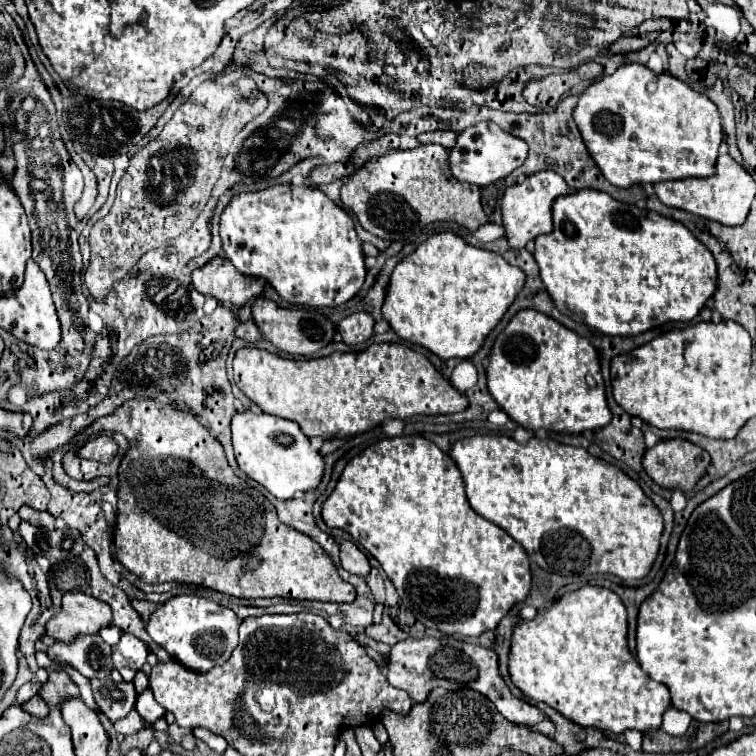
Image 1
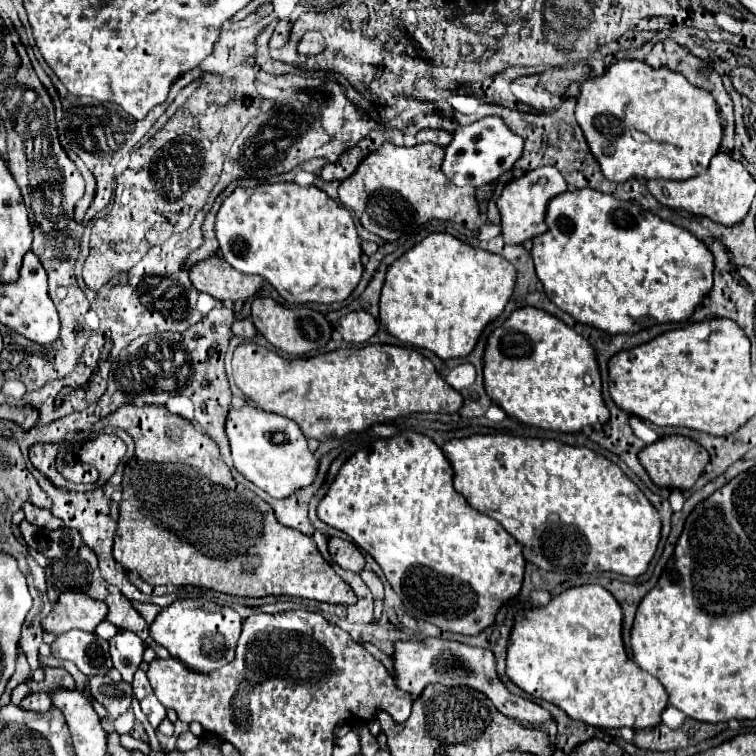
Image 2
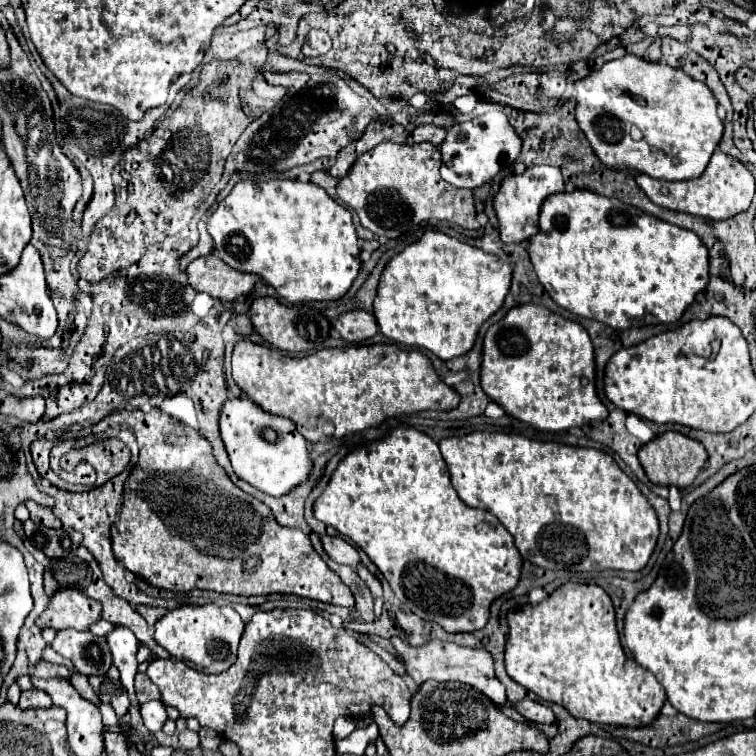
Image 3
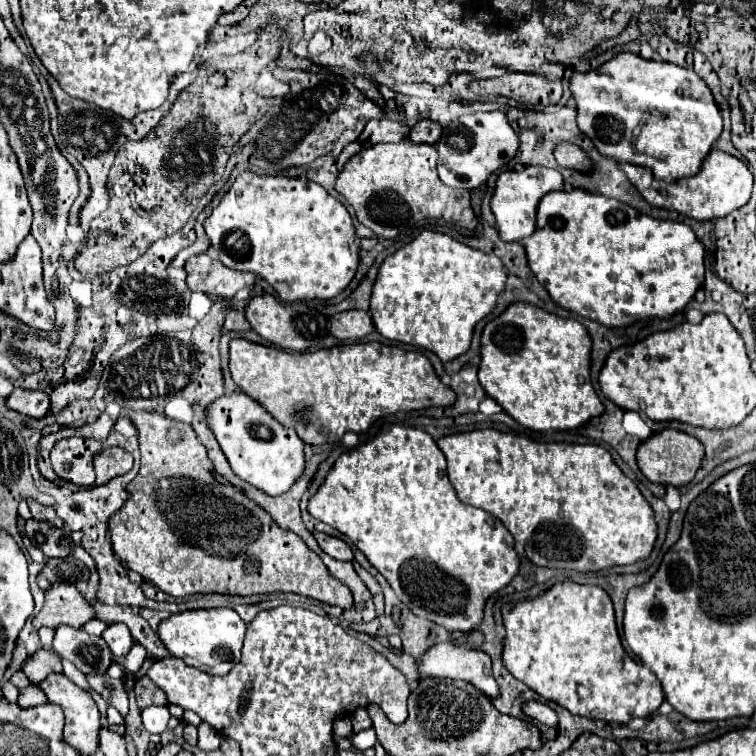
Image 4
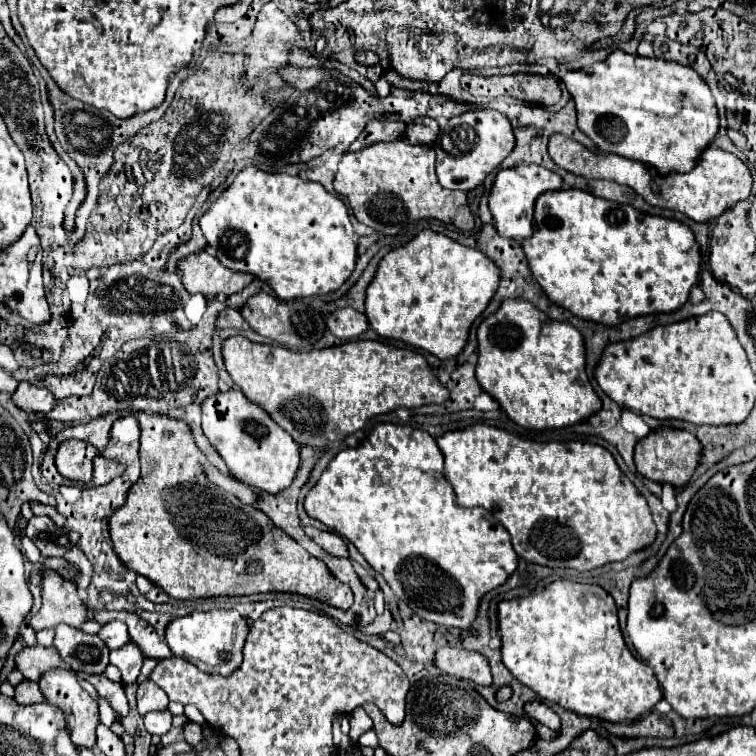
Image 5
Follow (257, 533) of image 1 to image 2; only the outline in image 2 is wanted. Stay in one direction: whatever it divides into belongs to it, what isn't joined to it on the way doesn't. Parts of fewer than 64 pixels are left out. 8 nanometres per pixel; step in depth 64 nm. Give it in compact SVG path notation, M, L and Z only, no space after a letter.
M124 404L100 422L126 430L136 444L132 466L130 460L124 466L122 504L114 538L114 558L126 570L138 572L150 586L170 582L174 586L190 584L248 598L296 596L330 604L356 602L356 594L322 558L316 542L294 528L282 526L270 504L232 478L216 442L208 434L198 432L188 420L168 412L164 406Z

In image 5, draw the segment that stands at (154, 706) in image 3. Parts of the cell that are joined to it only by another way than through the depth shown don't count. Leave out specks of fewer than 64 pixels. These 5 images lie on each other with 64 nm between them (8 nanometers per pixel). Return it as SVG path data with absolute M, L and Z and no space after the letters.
M158 710L158 712L148 712L144 716L144 728L150 734L166 734L172 728L172 714L168 710Z

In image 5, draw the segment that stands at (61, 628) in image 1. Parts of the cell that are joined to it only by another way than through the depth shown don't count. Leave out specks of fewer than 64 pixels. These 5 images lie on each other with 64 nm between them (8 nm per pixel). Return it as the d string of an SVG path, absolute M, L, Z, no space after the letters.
M42 570L42 608L32 616L30 626L38 632L42 628L54 628L60 622L80 628L88 620L88 608L78 596L76 584L64 580L54 570Z

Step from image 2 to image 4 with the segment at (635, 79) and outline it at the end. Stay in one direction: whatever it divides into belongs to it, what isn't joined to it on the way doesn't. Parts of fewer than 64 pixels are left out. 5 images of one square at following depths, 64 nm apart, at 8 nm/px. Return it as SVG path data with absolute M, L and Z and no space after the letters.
M622 52L606 62L602 70L574 74L570 90L578 104L578 128L594 142L596 150L616 162L650 168L658 180L676 182L694 176L722 134L722 116L708 84L696 72L676 64L644 60L638 54Z

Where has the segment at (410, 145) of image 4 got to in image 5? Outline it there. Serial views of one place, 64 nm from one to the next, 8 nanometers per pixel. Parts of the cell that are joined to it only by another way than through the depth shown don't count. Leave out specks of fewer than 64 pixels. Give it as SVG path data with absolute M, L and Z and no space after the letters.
M406 140L400 142L378 142L376 146L368 146L360 152L348 152L342 156L336 178L334 178L334 190L336 194L342 194L348 198L348 204L356 216L358 222L382 230L386 236L394 236L400 226L422 220L422 218L436 218L440 222L450 222L460 230L472 230L474 228L474 216L468 208L466 192L454 192L440 186L436 172L436 152L432 146L416 146Z

